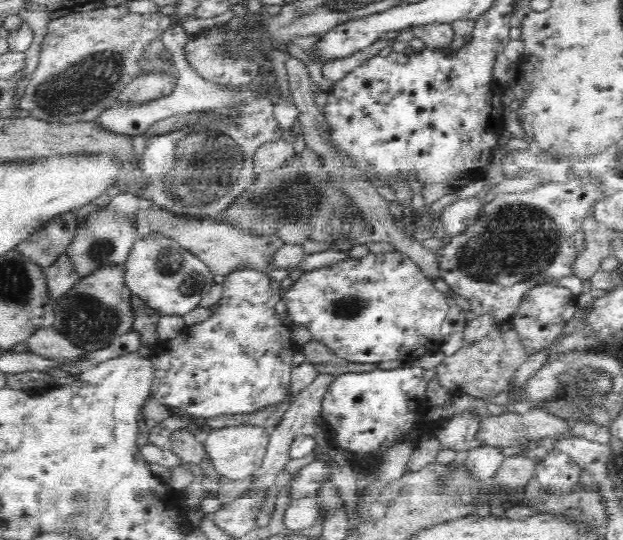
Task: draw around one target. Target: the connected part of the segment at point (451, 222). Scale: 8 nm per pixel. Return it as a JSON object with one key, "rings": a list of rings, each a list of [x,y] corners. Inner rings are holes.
{"rings":[[[475,195],[465,197],[465,199],[457,198],[455,202],[443,207],[440,219],[444,224],[446,233],[450,236],[461,233],[469,225],[469,222],[479,215],[483,205],[483,200]]]}

